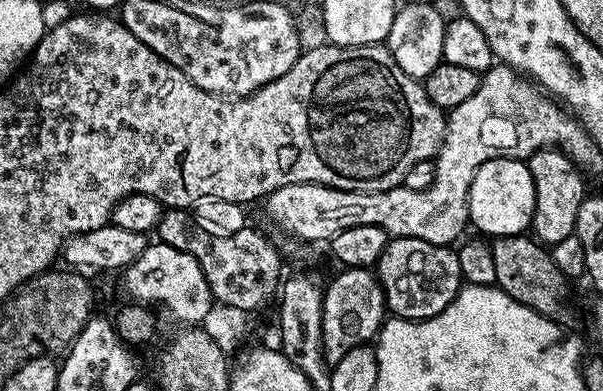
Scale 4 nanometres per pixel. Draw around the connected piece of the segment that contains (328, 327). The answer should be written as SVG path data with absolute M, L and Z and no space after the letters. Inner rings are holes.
M347 267L338 272L330 283L328 280L323 297L323 353L330 365L344 364L355 348L376 340L387 318L385 294L370 268Z

